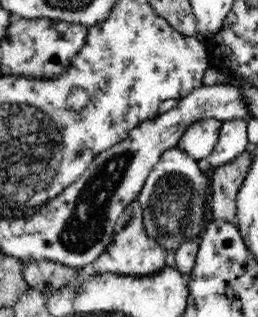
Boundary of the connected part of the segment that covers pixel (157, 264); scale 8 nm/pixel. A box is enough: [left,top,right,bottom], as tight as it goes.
[93,200,168,276]

